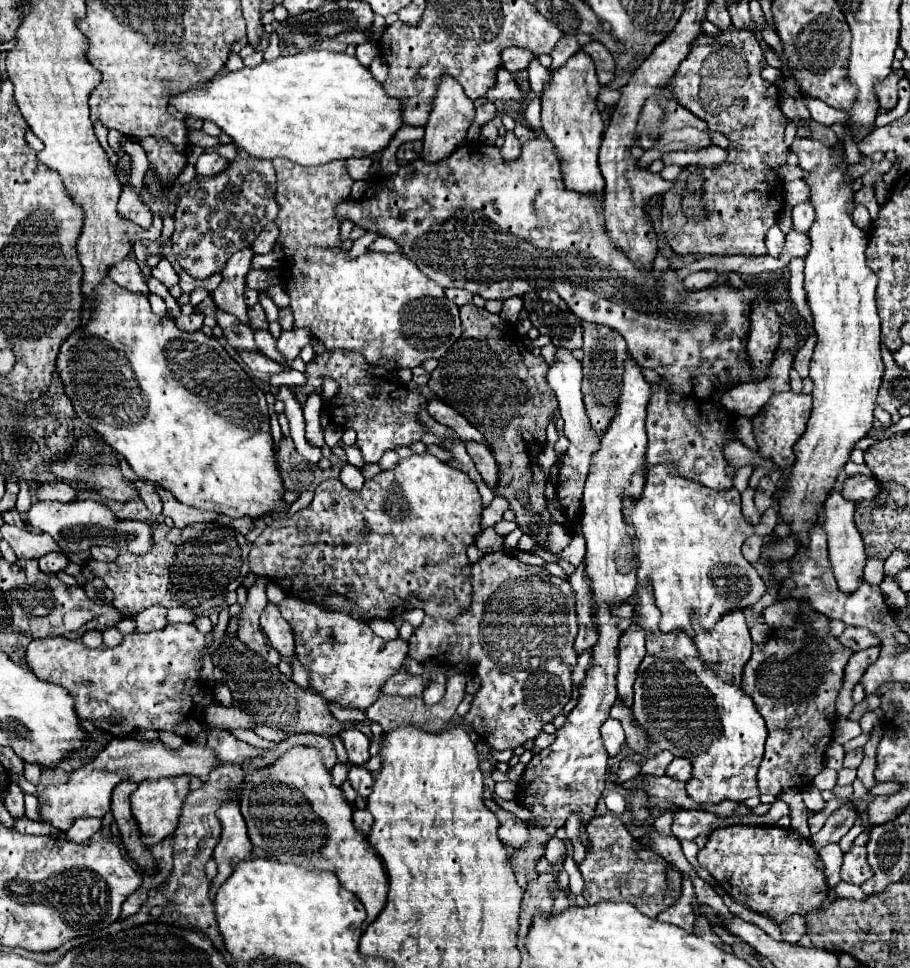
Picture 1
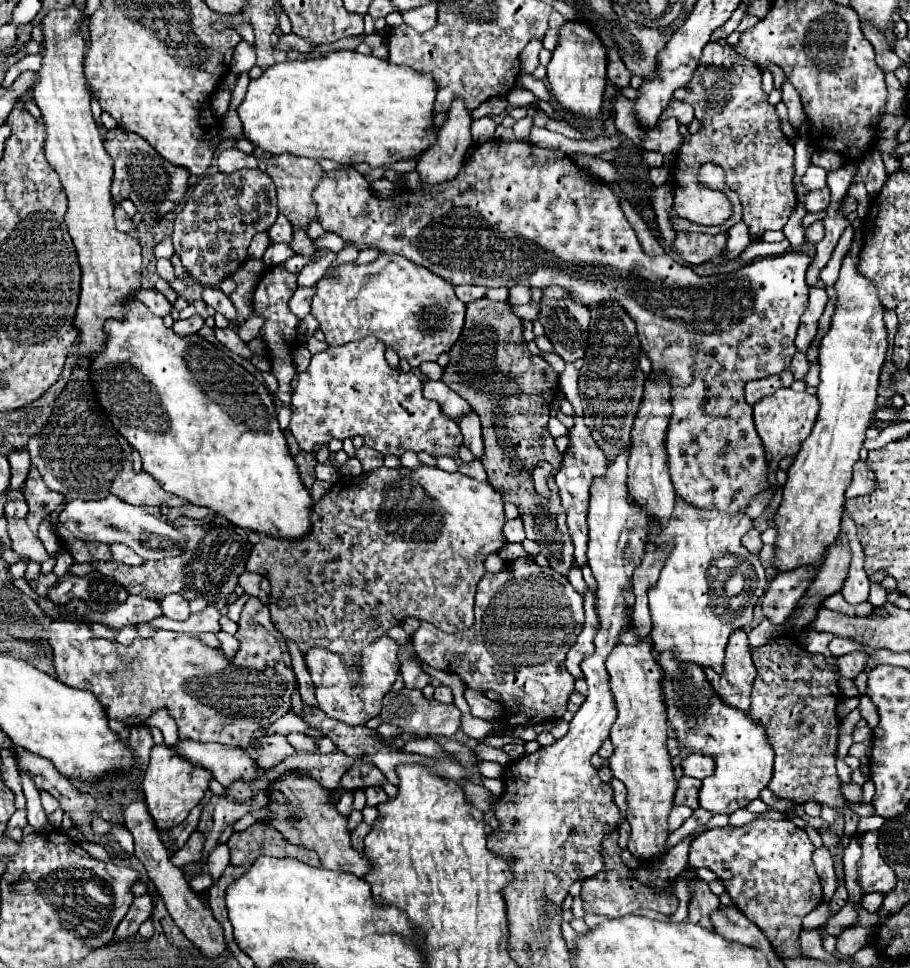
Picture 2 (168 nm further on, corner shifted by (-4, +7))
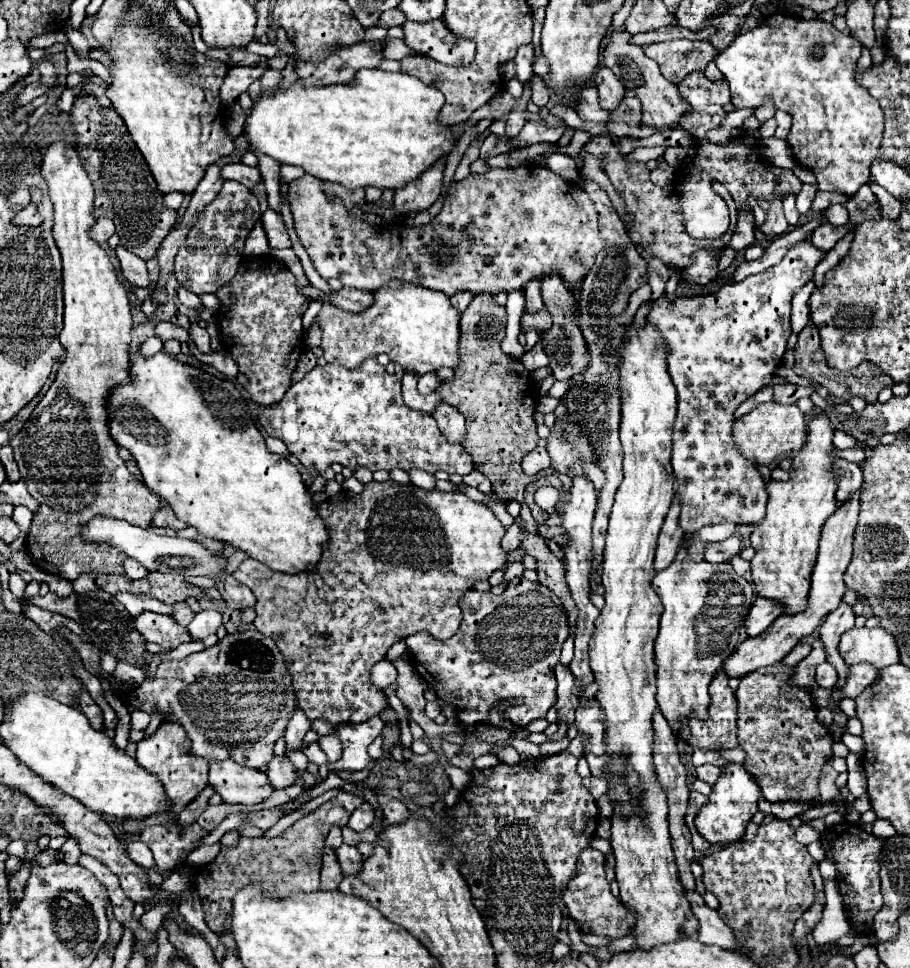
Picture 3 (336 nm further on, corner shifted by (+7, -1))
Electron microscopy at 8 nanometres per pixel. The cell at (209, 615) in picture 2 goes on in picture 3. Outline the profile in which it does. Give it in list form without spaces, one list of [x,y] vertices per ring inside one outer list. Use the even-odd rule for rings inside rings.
[[[200,610],[186,628],[188,628],[188,632],[190,632],[190,636],[194,640],[204,640],[210,634],[214,634],[220,624],[222,624],[220,612],[216,612],[216,610]]]

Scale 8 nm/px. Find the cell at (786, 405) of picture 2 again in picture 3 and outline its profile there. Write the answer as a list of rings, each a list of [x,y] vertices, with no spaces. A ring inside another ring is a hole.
[[[778,402],[758,404],[752,412],[744,414],[742,418],[738,418],[734,422],[734,440],[736,440],[738,448],[740,448],[740,452],[744,456],[748,456],[748,460],[752,460],[758,466],[774,468],[782,458],[792,458],[802,448],[802,444],[806,442],[806,420],[804,420],[804,414],[800,412],[800,408],[796,404],[790,404],[790,406],[778,404]]]

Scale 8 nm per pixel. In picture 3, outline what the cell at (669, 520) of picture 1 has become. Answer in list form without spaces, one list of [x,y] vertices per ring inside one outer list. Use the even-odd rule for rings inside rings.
[[[686,536],[678,548],[674,562],[656,572],[652,580],[654,592],[662,598],[664,612],[660,632],[654,644],[656,652],[656,700],[674,730],[678,720],[696,712],[702,720],[708,716],[708,686],[716,670],[738,648],[738,630],[744,626],[748,608],[756,600],[752,584],[738,576],[732,564],[710,564],[704,558],[708,542]]]

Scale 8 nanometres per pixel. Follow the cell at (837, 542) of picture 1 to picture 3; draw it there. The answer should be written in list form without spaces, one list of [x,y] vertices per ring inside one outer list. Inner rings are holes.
[[[842,602],[836,610],[832,610],[826,616],[826,622],[820,626],[820,638],[824,642],[824,648],[826,648],[826,654],[828,654],[828,662],[838,670],[838,676],[840,676],[836,688],[840,688],[844,684],[844,678],[848,674],[848,666],[842,660],[842,656],[838,654],[838,640],[840,640],[840,636],[846,630],[854,628],[854,620],[856,620],[856,614],[854,614],[852,606]]]

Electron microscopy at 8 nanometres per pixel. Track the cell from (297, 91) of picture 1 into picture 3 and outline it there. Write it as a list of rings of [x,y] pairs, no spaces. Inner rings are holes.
[[[362,68],[354,76],[354,84],[328,84],[324,88],[308,88],[296,80],[290,88],[272,88],[258,96],[244,122],[244,136],[252,150],[274,158],[280,164],[304,168],[318,180],[338,182],[346,188],[402,188],[424,168],[444,158],[452,146],[450,126],[438,124],[438,112],[444,104],[444,94],[426,86],[422,80],[408,74],[394,74],[380,68]]]

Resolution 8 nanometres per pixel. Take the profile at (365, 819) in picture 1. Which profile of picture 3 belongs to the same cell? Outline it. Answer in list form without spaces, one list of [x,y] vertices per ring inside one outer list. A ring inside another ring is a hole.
[[[342,844],[340,848],[336,848],[336,856],[342,868],[342,874],[358,874],[360,866],[362,866],[362,854],[358,852],[356,846],[350,844]]]

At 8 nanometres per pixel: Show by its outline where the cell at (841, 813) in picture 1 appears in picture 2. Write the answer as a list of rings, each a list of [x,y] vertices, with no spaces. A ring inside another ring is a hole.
[[[817,848],[813,854],[813,862],[817,868],[817,876],[821,880],[823,886],[823,902],[829,902],[831,896],[835,894],[837,888],[837,878],[835,878],[835,870],[833,870],[833,860],[827,848]]]

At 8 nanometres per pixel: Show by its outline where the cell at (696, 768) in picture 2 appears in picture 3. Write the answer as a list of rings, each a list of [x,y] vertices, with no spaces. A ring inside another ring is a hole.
[[[702,764],[702,766],[696,768],[696,778],[704,780],[704,782],[708,782],[708,784],[714,784],[718,776],[720,776],[720,768],[716,768],[716,766],[712,766],[712,764]]]

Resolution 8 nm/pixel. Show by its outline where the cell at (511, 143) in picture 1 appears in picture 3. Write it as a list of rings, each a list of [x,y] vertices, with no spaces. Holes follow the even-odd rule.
[[[528,82],[524,84],[524,96],[518,100],[518,106],[508,114],[506,118],[506,136],[508,138],[514,138],[518,136],[518,132],[524,128],[526,124],[526,118],[524,118],[524,110],[526,110],[526,104],[530,100],[530,86]]]

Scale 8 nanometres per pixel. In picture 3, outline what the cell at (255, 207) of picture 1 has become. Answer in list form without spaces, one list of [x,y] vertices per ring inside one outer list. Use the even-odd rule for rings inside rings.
[[[224,182],[216,198],[196,214],[196,222],[190,228],[184,246],[176,254],[174,276],[178,284],[198,296],[216,292],[218,288],[228,284],[234,278],[238,264],[242,260],[244,240],[258,222],[260,222],[258,198],[240,182]]]

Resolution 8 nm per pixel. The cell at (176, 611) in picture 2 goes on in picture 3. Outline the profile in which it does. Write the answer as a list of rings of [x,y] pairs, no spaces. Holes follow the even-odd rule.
[[[180,602],[180,604],[174,604],[172,606],[172,618],[176,620],[176,624],[180,624],[180,626],[186,626],[192,618],[194,618],[194,612],[188,608],[188,604],[186,602]]]

